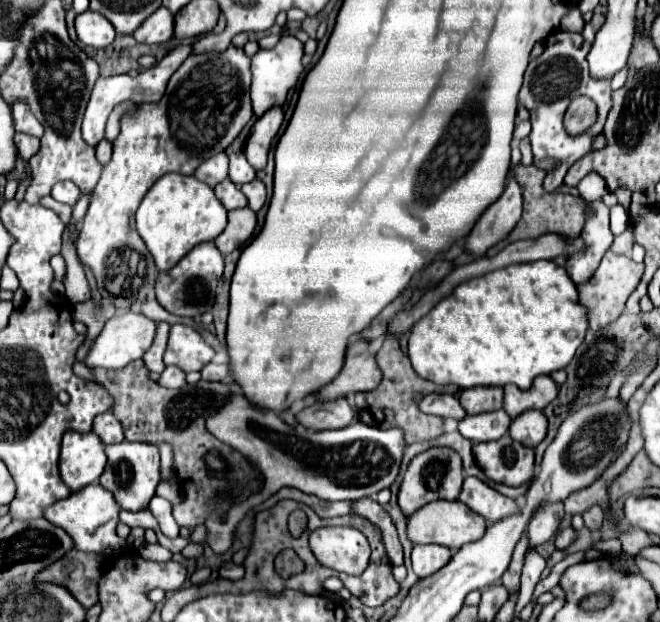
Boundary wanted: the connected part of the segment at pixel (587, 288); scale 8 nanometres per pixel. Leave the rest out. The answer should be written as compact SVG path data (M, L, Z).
M612 254L612 258L602 260L602 266L598 266L594 278L590 278L586 284L578 286L580 304L588 308L588 322L590 322L592 330L604 328L606 324L614 322L624 312L626 300L636 290L642 272L644 272L644 264L636 264L630 256Z

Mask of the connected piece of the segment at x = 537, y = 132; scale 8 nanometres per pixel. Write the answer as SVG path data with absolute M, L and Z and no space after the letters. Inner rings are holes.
M564 30L552 32L546 42L544 42L544 52L530 60L526 74L524 74L524 84L520 90L520 102L528 108L530 112L530 122L532 122L532 132L530 132L530 142L532 142L532 152L534 152L534 164L542 170L546 170L544 178L544 190L554 192L562 186L562 180L568 172L568 168L580 160L584 154L592 152L592 144L596 136L602 132L610 104L612 104L612 90L608 82L598 82L592 80L588 74L588 62L586 54L590 52L590 46L582 34L572 34ZM576 96L588 96L596 102L598 106L598 120L596 124L580 134L580 136L568 136L562 126L564 112L570 104L572 98ZM558 164L558 168L554 168Z

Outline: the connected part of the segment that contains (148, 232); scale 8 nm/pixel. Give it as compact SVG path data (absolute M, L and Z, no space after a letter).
M164 174L144 196L136 210L136 230L150 250L160 272L170 270L196 244L214 240L226 228L228 210L220 204L214 190L194 176Z

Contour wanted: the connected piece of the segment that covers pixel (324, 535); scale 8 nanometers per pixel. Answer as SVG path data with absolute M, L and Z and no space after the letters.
M326 526L310 534L310 546L316 558L338 572L360 574L368 566L370 546L364 534L348 526Z

